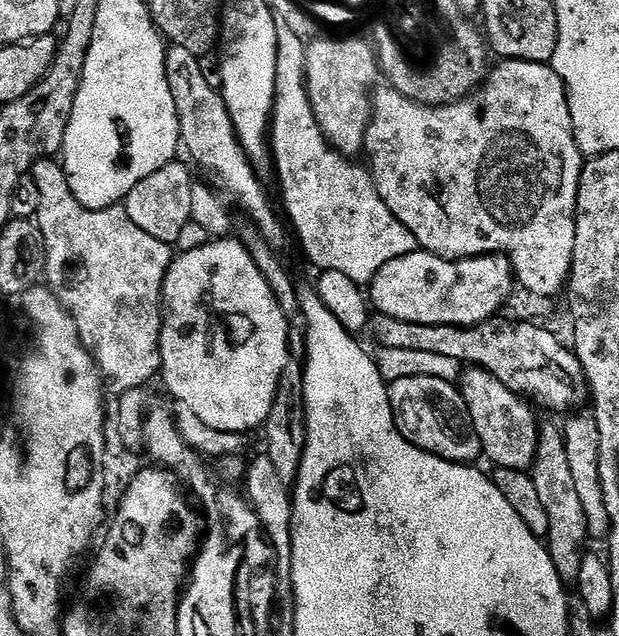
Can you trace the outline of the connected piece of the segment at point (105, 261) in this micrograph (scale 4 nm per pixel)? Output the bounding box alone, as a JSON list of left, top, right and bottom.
[30,159,174,395]

